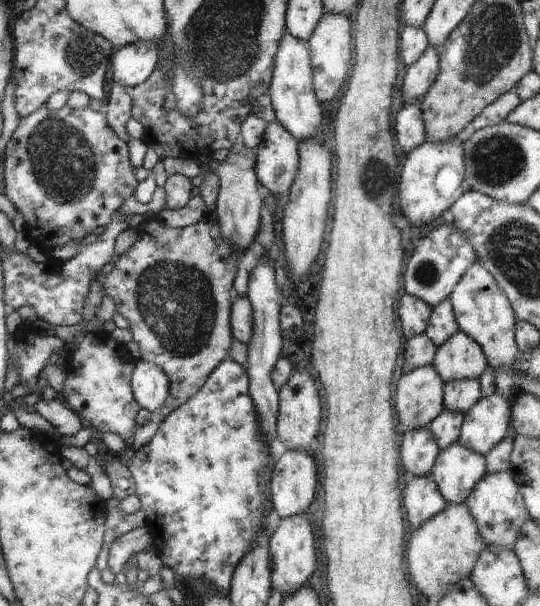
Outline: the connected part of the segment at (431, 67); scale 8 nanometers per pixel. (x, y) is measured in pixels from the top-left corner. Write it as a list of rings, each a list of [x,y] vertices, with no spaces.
[[[429,44],[427,50],[421,54],[421,58],[415,64],[407,66],[402,88],[404,102],[422,100],[425,92],[431,88],[433,80],[439,74],[438,51]]]

